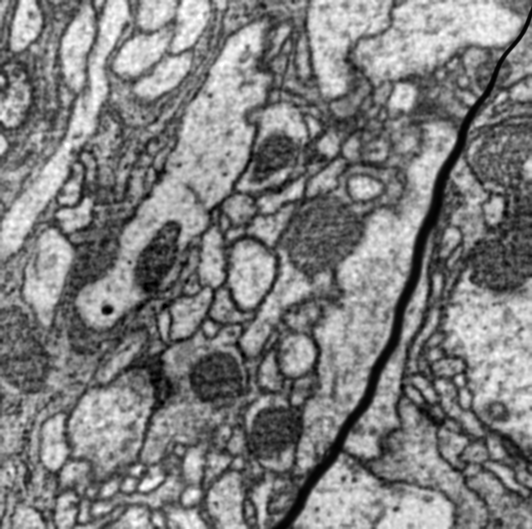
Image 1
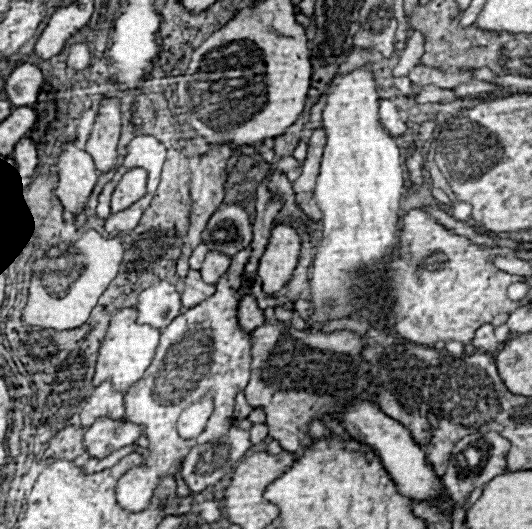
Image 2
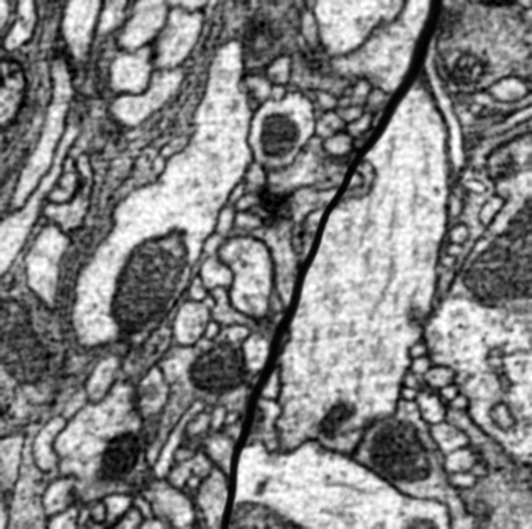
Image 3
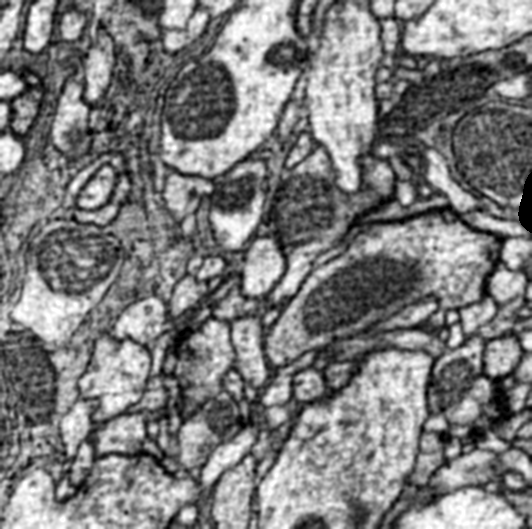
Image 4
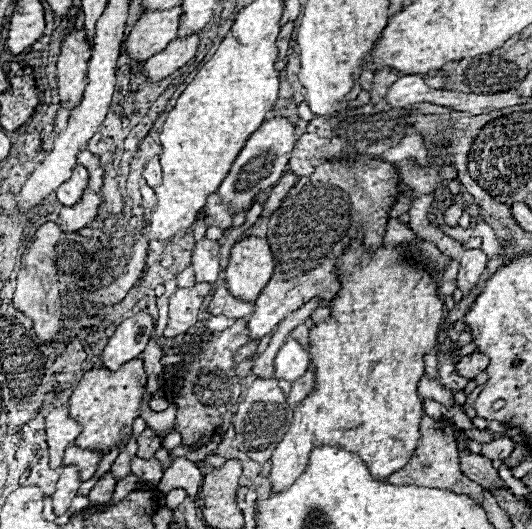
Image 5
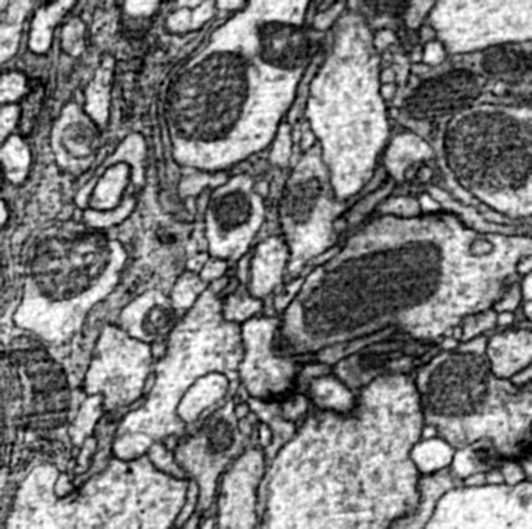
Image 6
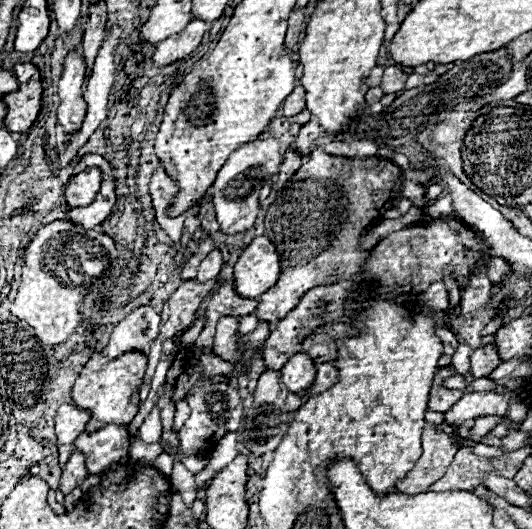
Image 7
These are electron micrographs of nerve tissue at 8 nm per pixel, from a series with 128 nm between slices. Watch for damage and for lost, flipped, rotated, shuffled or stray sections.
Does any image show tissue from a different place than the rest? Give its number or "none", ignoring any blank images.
none

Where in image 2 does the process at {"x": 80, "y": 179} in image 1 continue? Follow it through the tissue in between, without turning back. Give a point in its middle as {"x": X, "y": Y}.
{"x": 128, "y": 193}

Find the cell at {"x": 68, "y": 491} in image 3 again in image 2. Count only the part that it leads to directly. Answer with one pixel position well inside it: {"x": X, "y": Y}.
{"x": 203, "y": 352}

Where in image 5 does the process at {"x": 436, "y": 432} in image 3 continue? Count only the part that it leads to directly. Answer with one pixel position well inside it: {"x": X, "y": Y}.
{"x": 475, "y": 467}

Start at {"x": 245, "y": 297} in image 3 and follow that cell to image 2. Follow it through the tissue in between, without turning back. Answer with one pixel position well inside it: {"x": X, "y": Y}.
{"x": 276, "y": 268}

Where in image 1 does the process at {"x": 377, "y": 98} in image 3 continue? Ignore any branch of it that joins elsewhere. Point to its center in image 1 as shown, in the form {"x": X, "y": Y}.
{"x": 380, "y": 98}

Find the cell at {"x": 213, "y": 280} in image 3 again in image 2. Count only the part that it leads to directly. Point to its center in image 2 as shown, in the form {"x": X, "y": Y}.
{"x": 215, "y": 264}

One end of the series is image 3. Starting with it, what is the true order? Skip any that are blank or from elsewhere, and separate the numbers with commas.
3, 1, 5, 7, 4, 6, 2

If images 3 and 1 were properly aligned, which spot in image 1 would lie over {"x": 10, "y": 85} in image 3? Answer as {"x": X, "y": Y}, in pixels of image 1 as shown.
{"x": 8, "y": 85}

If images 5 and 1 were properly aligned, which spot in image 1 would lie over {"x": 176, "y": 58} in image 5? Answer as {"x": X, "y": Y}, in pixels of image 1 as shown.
{"x": 181, "y": 61}

